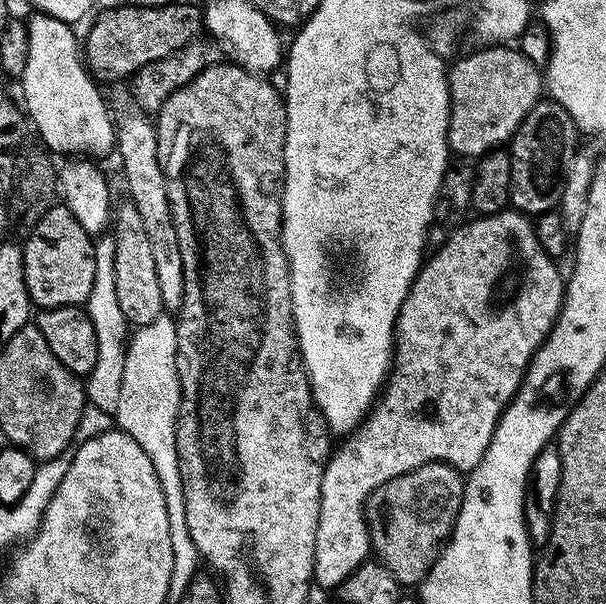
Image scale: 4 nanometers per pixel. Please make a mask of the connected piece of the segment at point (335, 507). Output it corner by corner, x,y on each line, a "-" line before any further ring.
503,210
494,216
474,218
471,224
463,223
461,227
451,232
454,233
447,238
446,245
431,260
429,257
418,269
418,275
414,277
409,294
401,304
397,322
394,325
391,369
387,373
386,385
382,393
377,397
365,420
344,440
346,442
339,449
337,447
331,453
327,461
321,478
320,517
317,518
316,547
313,554
313,583
317,587
318,585
322,588
341,587
343,581
350,577
363,561
369,559
370,536
367,533
365,502
380,486
428,464
446,464
460,474
468,474
479,464
495,432
495,426
498,425
498,420
502,416
503,409
518,392
534,352
545,340
547,332
558,317
558,311
562,309
564,276
558,273
558,268
554,265
557,263
539,243
531,221
524,218
523,213
517,210

